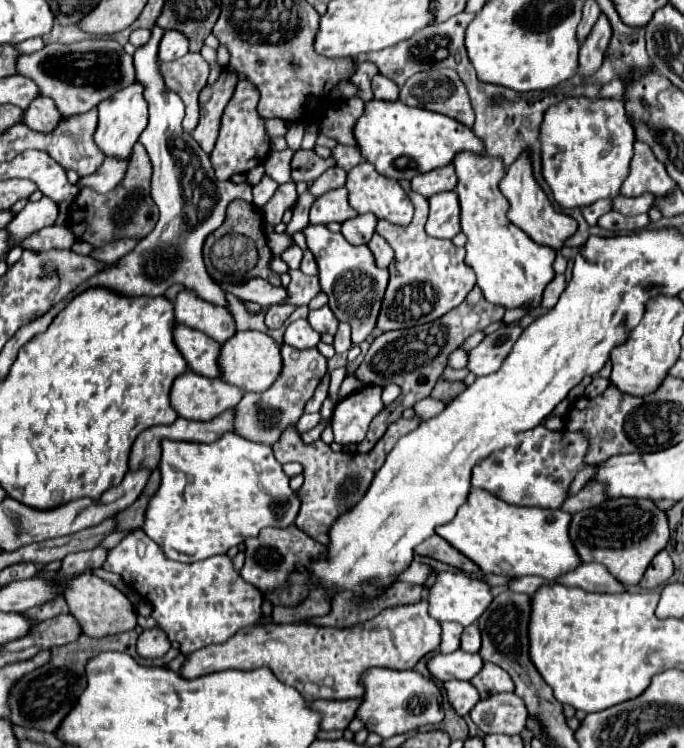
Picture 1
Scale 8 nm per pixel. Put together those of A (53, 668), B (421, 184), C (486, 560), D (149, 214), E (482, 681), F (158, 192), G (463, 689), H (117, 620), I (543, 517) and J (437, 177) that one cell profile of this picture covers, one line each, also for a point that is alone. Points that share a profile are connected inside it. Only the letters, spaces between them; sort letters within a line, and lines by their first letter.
A
B J
C I
D
E
F
G
H

